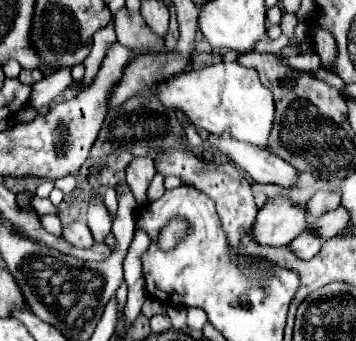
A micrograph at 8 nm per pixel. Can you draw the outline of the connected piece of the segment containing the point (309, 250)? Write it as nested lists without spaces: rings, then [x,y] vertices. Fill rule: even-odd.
[[[302,232],[300,236],[296,236],[288,248],[302,260],[310,260],[314,258],[318,252],[320,252],[320,246],[322,246],[322,240],[318,240],[314,234],[310,232]]]

